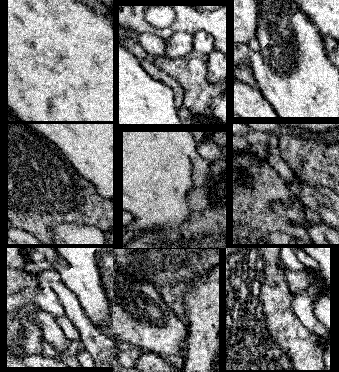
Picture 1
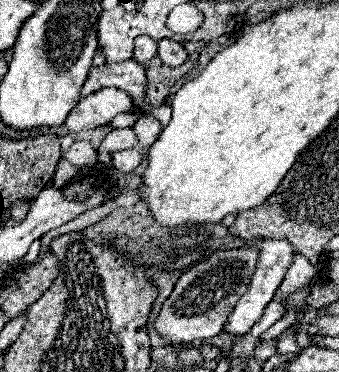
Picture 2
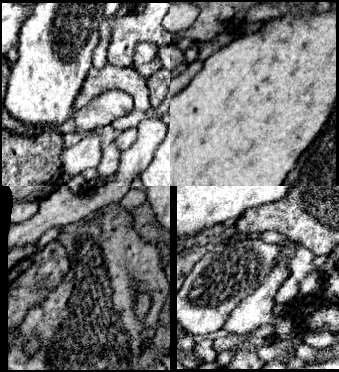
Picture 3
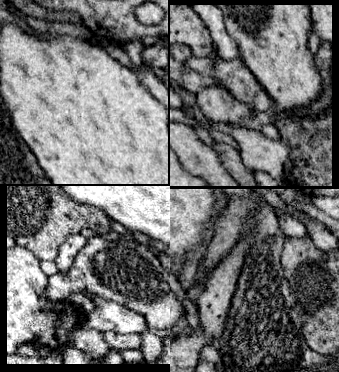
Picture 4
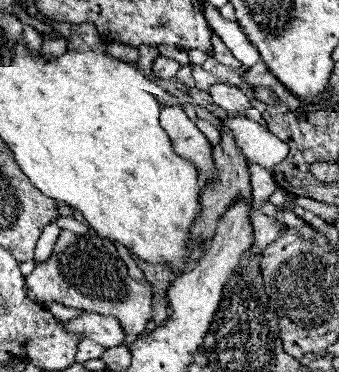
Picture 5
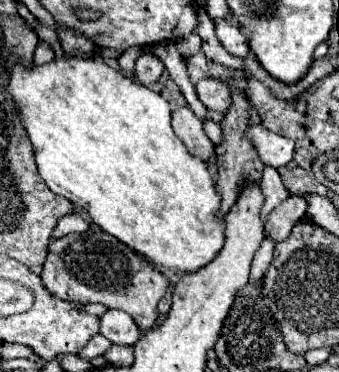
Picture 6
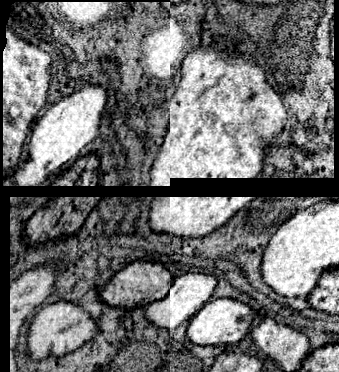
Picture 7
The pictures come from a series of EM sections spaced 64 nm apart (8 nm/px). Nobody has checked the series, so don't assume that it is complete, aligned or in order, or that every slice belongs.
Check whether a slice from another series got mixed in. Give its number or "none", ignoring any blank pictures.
7

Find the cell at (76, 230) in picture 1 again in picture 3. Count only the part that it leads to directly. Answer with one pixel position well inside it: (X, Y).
(257, 310)

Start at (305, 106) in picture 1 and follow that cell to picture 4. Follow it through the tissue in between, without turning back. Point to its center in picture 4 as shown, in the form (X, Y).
(270, 26)

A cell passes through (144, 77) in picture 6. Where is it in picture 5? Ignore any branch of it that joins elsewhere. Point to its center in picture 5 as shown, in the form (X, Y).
(164, 68)

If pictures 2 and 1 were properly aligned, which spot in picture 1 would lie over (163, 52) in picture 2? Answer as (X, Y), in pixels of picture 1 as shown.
(183, 48)

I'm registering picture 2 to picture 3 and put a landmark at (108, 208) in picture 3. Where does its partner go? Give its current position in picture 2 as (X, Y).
(98, 210)

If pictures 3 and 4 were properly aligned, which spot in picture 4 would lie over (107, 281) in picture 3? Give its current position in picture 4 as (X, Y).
(248, 281)

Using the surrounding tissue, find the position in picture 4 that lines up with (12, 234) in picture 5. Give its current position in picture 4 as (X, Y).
(35, 238)

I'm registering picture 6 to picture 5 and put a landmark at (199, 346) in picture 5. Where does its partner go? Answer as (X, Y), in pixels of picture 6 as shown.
(207, 346)

